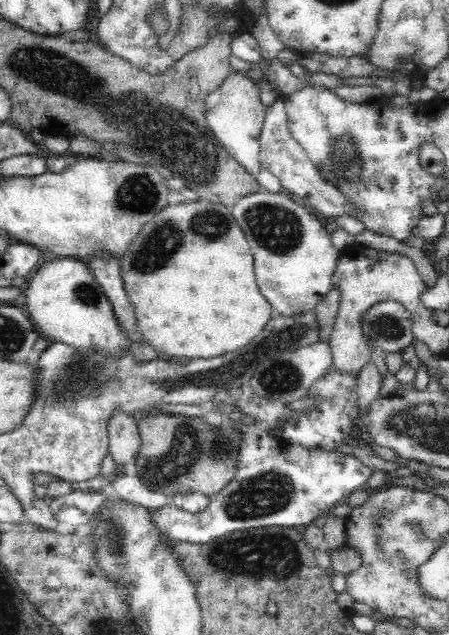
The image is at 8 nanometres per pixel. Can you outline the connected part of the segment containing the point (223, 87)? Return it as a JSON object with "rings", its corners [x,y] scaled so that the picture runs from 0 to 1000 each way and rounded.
{"rings":[[[532,113],[506,117],[501,126],[450,156],[457,189],[503,238],[559,276],[572,279],[579,258],[579,208],[592,170],[577,161],[577,145],[559,121],[541,123]]]}

